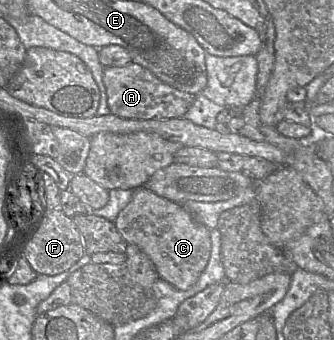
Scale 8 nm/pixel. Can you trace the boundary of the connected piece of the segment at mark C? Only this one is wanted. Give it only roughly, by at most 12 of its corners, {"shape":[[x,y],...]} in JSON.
{"shape":[[144,186],[114,224],[159,278],[192,287],[210,230]]}

